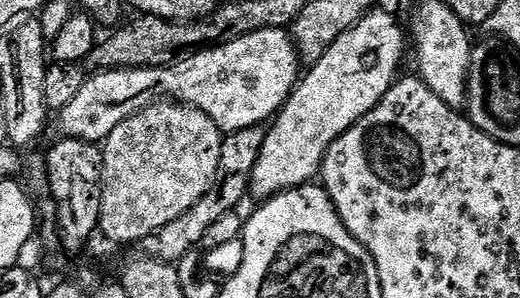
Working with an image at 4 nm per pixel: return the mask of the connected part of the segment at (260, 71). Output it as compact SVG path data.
M279 27L238 37L238 41L230 41L220 47L205 47L203 51L175 62L171 67L119 67L113 71L97 71L85 78L78 97L74 97L66 109L55 112L55 134L65 139L85 139L88 143L100 145L110 133L114 133L114 129L118 129L118 125L122 125L122 121L152 103L164 100L186 103L199 111L205 111L220 126L221 132L245 131L248 127L267 124L283 107L301 78L300 67L302 60L291 34Z

